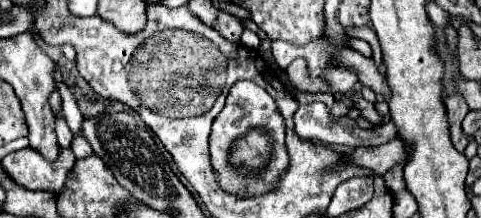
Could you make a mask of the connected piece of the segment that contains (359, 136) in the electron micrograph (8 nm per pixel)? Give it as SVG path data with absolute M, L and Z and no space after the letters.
M326 103L302 105L296 111L294 123L296 123L296 133L304 139L330 143L330 145L340 143L340 145L346 145L352 149L356 149L360 145L380 145L398 135L398 127L392 121L384 123L372 131L360 129L356 125L356 121L350 117L344 117L338 123L334 123L334 121L330 121Z

